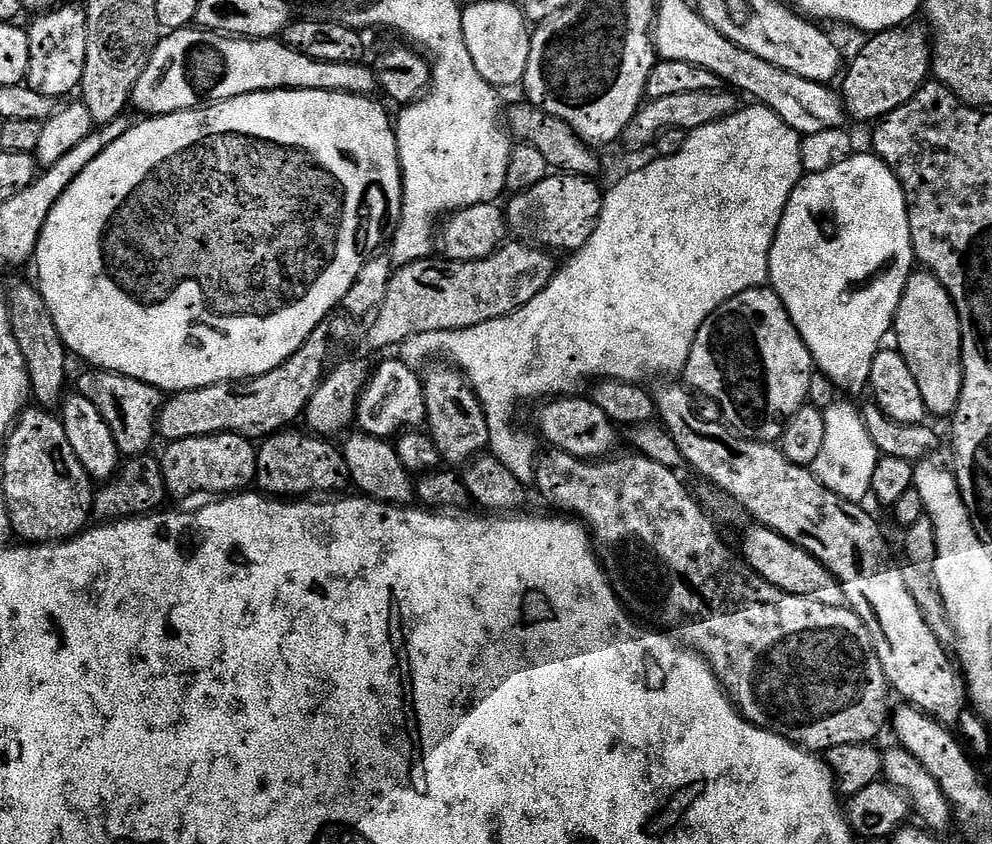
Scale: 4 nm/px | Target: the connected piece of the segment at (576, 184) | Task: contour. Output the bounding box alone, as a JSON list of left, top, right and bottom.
[506,174,602,250]

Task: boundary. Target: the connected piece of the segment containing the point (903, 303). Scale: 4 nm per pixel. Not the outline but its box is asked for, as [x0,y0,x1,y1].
[894,270,964,417]

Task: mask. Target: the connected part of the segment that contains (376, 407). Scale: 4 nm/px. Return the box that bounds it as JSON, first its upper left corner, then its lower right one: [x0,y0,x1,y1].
[356,360,426,438]

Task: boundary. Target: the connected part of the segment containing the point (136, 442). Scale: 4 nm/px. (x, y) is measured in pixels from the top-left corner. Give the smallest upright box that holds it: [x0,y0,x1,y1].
[79,370,162,458]

